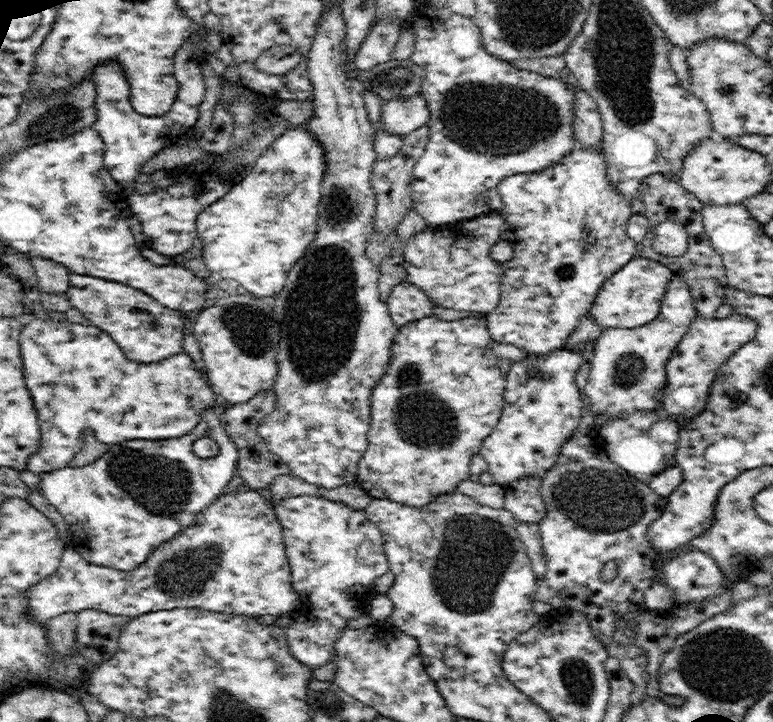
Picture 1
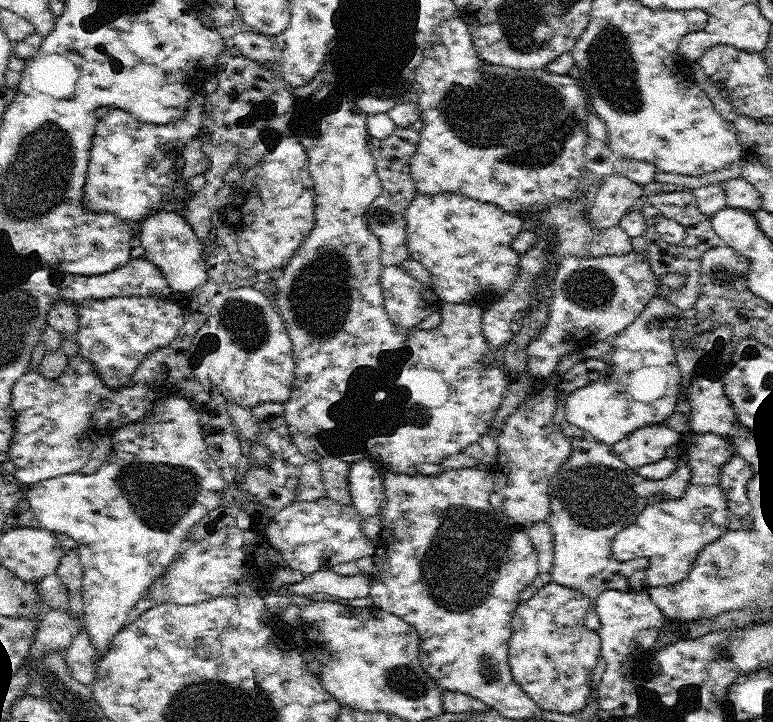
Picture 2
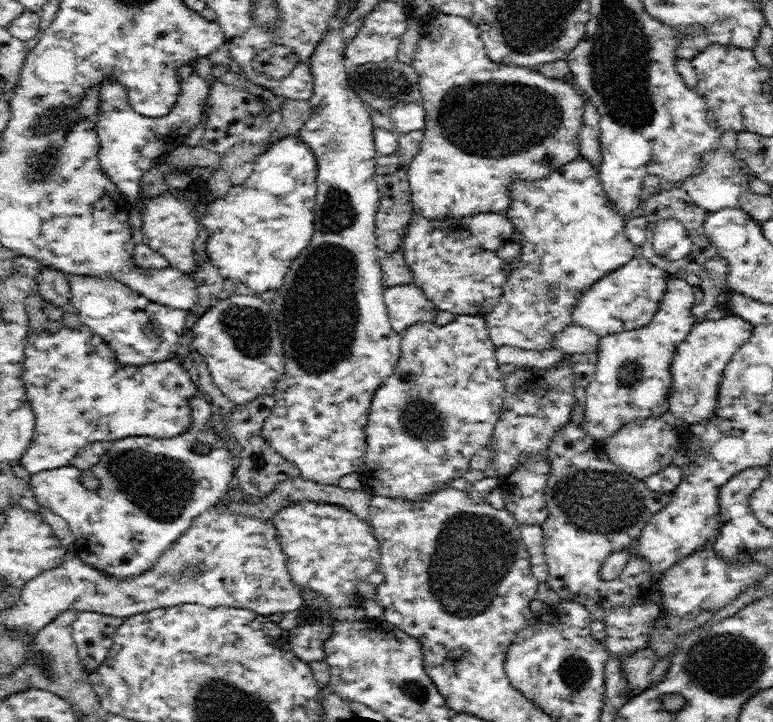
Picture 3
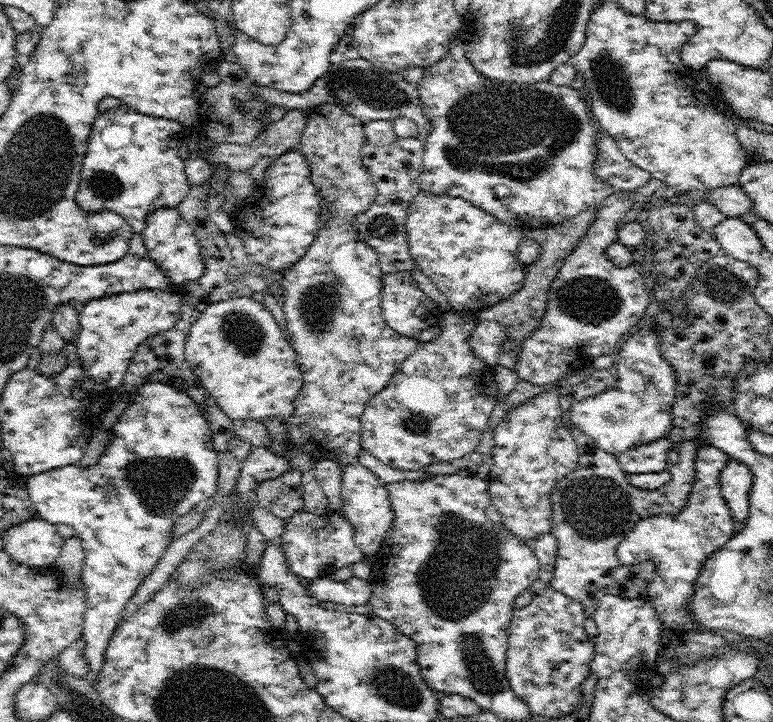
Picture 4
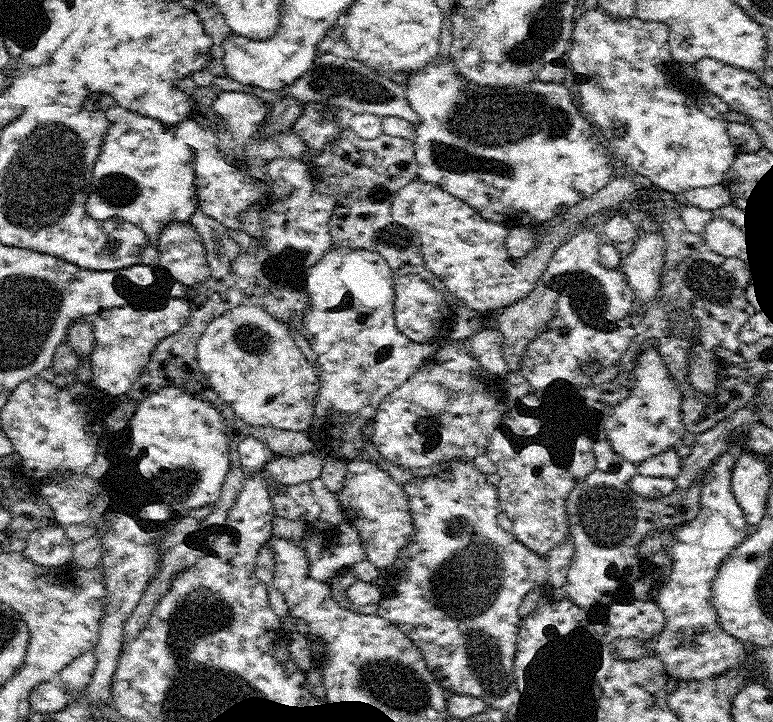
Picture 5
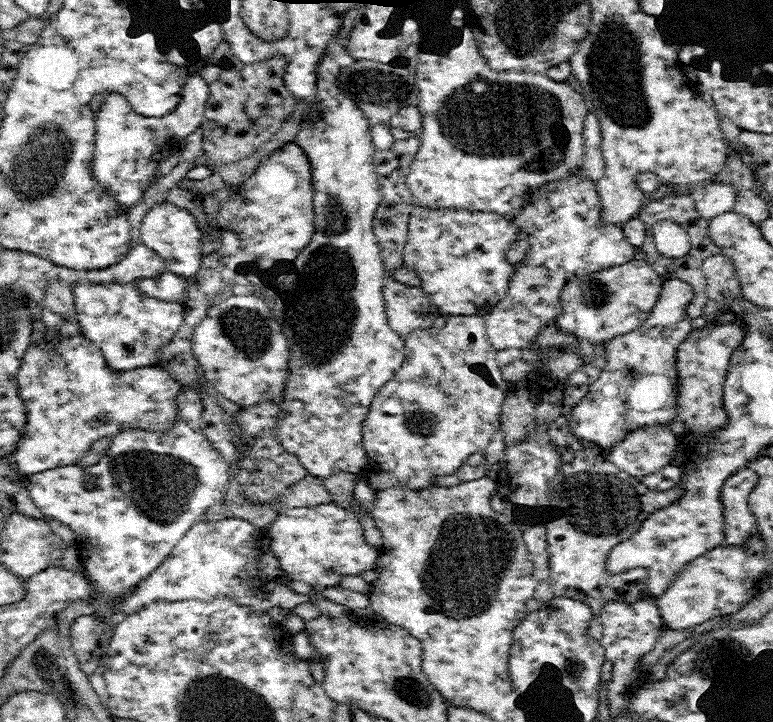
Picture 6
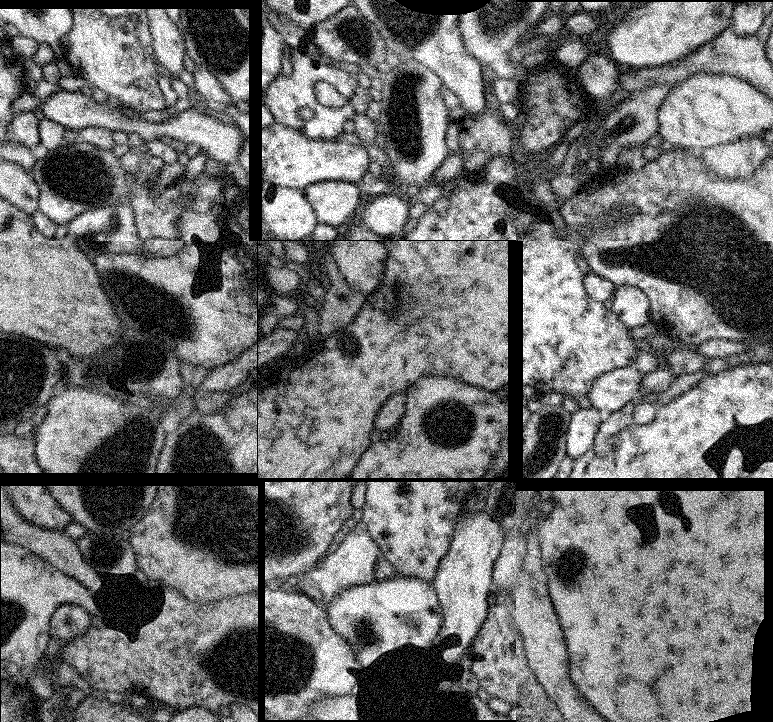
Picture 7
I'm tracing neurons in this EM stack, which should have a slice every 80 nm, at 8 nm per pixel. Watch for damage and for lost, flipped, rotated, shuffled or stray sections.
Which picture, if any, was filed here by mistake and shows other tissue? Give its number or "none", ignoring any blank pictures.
7

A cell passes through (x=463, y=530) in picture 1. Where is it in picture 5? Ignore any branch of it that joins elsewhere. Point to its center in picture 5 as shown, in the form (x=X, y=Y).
(x=457, y=590)

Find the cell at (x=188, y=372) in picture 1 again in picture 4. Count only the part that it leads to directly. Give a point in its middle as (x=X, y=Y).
(x=46, y=421)

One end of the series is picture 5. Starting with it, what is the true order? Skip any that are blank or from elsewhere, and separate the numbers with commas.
5, 4, 2, 6, 3, 1

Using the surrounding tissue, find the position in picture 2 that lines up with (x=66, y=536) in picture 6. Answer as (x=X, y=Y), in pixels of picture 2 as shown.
(x=66, y=545)

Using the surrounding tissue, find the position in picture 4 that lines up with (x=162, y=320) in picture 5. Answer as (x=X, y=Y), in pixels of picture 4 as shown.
(x=149, y=316)

